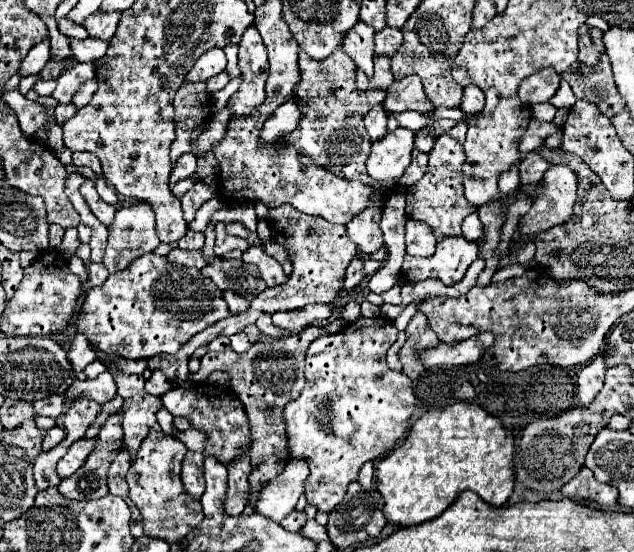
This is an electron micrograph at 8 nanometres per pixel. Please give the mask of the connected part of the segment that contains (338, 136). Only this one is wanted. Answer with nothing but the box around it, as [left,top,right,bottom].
[285,50,385,186]

